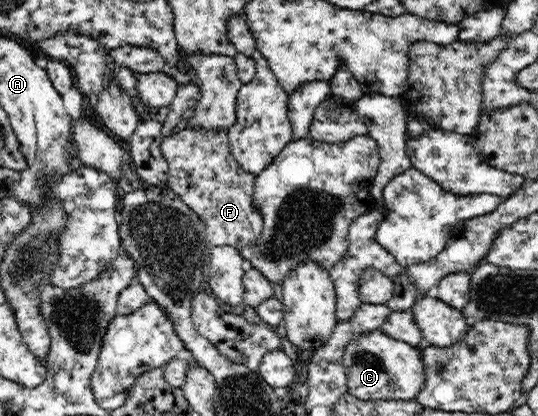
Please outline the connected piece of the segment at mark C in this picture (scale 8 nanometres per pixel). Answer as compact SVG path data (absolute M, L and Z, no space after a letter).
M379 329L359 335L346 346L342 357L347 374L348 392L365 400L390 398L415 400L426 379L421 355L417 347L397 341Z

